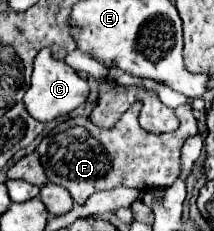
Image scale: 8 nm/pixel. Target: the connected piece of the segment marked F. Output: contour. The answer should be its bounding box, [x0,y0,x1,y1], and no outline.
[36,102,198,204]

